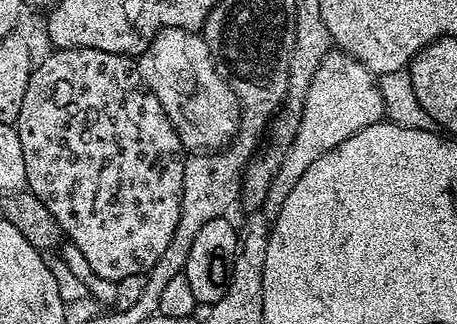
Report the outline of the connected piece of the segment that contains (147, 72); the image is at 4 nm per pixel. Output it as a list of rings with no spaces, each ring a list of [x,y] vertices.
[[[165,28],[159,33],[157,37],[151,42],[151,46],[147,46],[147,50],[141,53],[139,57],[139,67],[141,69],[141,77],[145,79],[145,84],[148,86],[150,92],[155,94],[155,98],[159,98],[159,102],[163,106],[163,110],[167,114],[169,121],[175,126],[175,130],[181,139],[182,149],[188,150],[190,153],[196,154],[198,152],[215,152],[224,149],[229,141],[237,134],[237,127],[241,125],[241,107],[235,98],[235,94],[231,90],[228,80],[225,80],[213,67],[213,59],[211,58],[211,50],[207,46],[204,35],[197,32],[188,32],[182,28]]]

